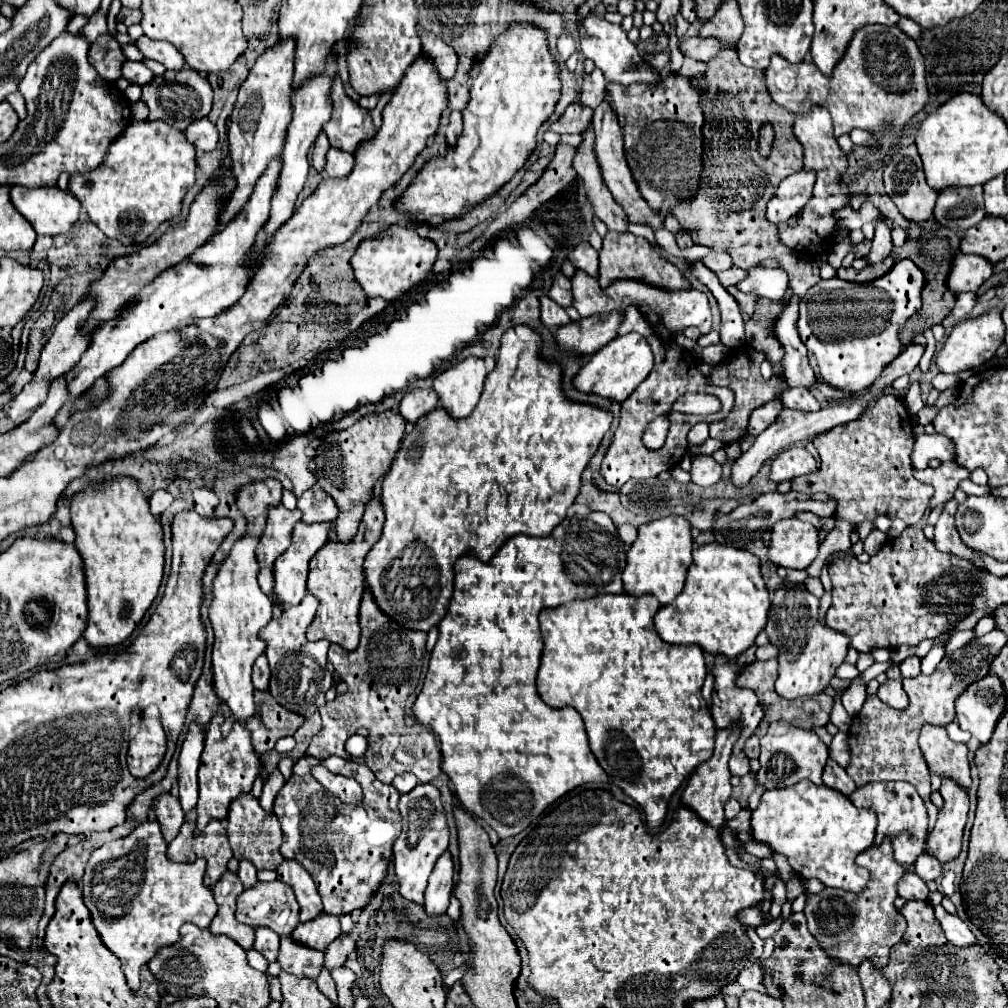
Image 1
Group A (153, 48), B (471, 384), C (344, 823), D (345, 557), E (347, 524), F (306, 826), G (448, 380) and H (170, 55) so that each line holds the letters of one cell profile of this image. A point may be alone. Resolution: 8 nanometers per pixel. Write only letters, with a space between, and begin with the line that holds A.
A H
B G
C F
D
E

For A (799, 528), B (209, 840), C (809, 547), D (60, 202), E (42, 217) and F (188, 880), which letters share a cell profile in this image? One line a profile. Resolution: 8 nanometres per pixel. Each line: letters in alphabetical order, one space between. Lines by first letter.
A C
B
D E
F

